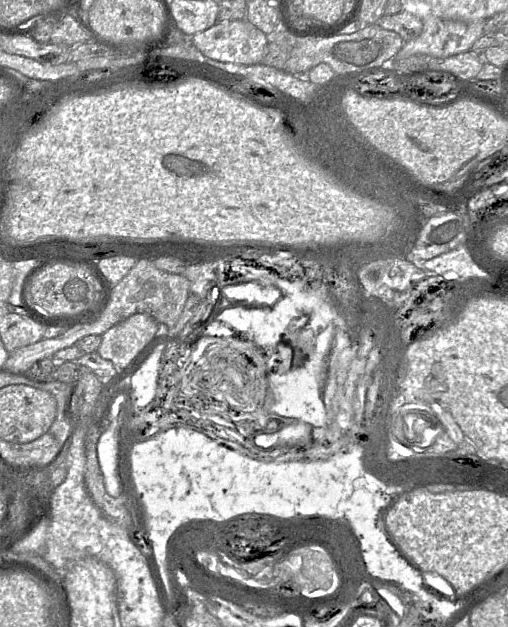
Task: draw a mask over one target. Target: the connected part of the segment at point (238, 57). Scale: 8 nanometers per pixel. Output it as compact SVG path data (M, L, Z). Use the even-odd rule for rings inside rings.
M246 19L223 20L195 33L192 44L207 58L253 65L263 62L268 37Z

